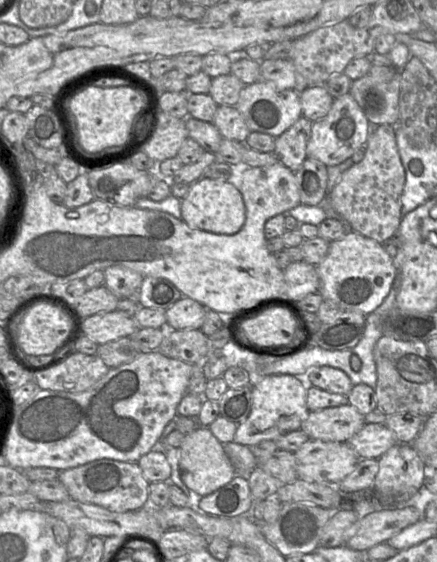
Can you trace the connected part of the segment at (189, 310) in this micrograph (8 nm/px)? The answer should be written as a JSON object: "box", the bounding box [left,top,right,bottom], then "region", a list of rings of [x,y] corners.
{"box":[166,297,207,330],"region":[[[182,297],[166,310],[166,328],[168,330],[201,329],[207,310],[199,302]]]}

